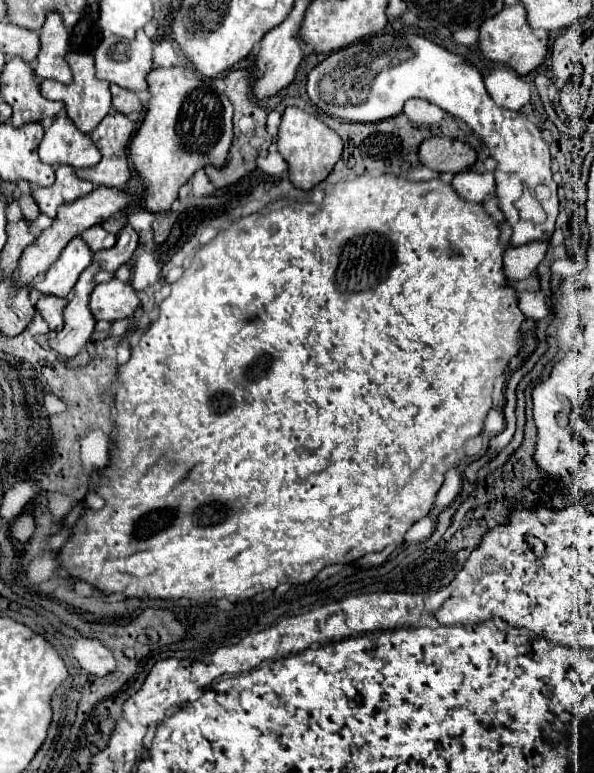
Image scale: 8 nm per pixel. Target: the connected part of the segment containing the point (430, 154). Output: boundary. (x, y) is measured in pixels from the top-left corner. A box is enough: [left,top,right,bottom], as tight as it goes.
[420,136,476,172]

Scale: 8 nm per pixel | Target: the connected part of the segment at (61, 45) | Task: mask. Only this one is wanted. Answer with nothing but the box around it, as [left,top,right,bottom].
[34,12,72,84]

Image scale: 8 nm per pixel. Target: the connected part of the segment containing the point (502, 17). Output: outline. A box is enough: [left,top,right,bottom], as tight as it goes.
[478,4,548,76]

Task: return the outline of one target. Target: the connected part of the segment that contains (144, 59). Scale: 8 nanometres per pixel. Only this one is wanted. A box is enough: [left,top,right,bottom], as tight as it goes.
[96,30,152,92]

